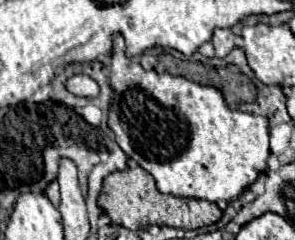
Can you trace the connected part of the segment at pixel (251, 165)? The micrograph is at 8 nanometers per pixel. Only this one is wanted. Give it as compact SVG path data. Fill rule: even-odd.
M115 35L115 49L111 53L111 63L109 63L109 77L111 77L111 87L113 87L113 109L109 113L109 127L115 131L117 135L117 143L119 147L125 151L125 155L129 159L135 159L145 171L149 171L155 181L157 181L157 189L161 193L169 193L175 197L187 197L187 199L207 199L207 201L235 201L253 181L257 181L257 177L267 169L267 159L269 159L269 119L261 117L261 115L251 115L251 113L241 113L241 111L231 111L223 99L223 95L215 89L215 87L203 87L199 83L193 83L185 77L173 77L169 73L155 73L155 71L145 71L139 63L135 63L133 59L129 59L125 55L125 45L123 45L123 37Z

